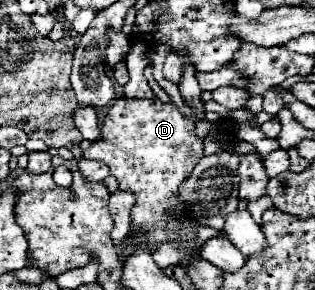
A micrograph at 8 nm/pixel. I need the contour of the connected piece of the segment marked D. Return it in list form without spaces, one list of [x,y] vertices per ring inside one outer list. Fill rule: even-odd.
[[[117,98],[109,106],[107,116],[103,120],[101,140],[95,140],[91,148],[83,152],[83,156],[105,162],[111,174],[119,180],[119,188],[135,194],[137,200],[131,210],[131,232],[137,232],[137,236],[141,236],[141,244],[137,246],[143,250],[149,250],[149,254],[153,256],[159,268],[167,268],[167,266],[187,268],[187,264],[201,260],[199,250],[207,240],[225,238],[223,230],[217,232],[215,228],[205,228],[203,224],[197,224],[197,220],[193,220],[191,216],[177,212],[181,204],[179,188],[191,176],[195,164],[203,158],[203,140],[199,140],[195,134],[195,122],[183,118],[175,104],[161,104],[159,100],[151,102],[151,100],[141,100],[141,98]],[[151,242],[155,242],[157,248],[149,248]]]

